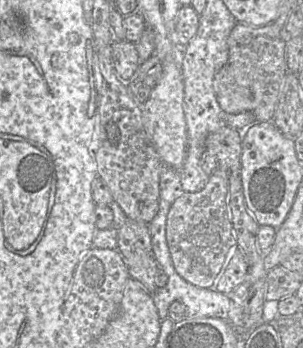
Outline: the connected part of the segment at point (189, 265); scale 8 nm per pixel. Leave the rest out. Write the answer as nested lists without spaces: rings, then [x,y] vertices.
[[[218,168],[211,174],[202,190],[184,192],[174,201],[167,216],[166,239],[177,273],[195,286],[213,288],[228,260],[230,252],[237,246],[229,208],[228,174],[224,170]]]

